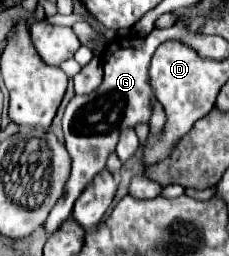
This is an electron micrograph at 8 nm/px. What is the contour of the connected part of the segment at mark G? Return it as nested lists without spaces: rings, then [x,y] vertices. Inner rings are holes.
[[[181,20],[181,22],[177,22],[177,24],[173,24],[171,28],[155,28],[147,38],[139,38],[139,36],[119,36],[119,38],[115,38],[113,42],[109,42],[109,46],[107,46],[107,50],[105,50],[105,54],[103,54],[103,70],[105,70],[105,78],[103,78],[103,84],[95,90],[95,92],[91,92],[91,94],[85,94],[85,96],[75,96],[69,104],[67,104],[67,110],[65,110],[65,116],[63,116],[63,132],[65,132],[65,146],[69,148],[69,154],[71,154],[71,158],[73,158],[73,170],[71,170],[71,178],[69,178],[69,184],[67,184],[67,188],[65,188],[65,196],[55,204],[55,208],[53,208],[53,212],[49,214],[49,218],[47,218],[47,222],[45,222],[45,230],[47,230],[47,236],[51,236],[51,234],[55,234],[59,228],[61,228],[61,224],[65,222],[65,220],[69,220],[69,214],[71,214],[71,210],[73,210],[73,204],[75,204],[75,200],[79,198],[79,194],[83,192],[83,188],[105,168],[105,162],[107,162],[107,158],[109,158],[109,154],[111,152],[115,152],[115,146],[117,146],[117,142],[119,142],[119,132],[121,130],[127,130],[127,128],[135,128],[137,124],[147,124],[149,122],[149,118],[151,118],[151,84],[149,84],[149,64],[151,64],[151,56],[153,56],[153,52],[155,52],[155,48],[159,46],[159,44],[163,44],[165,40],[171,40],[171,38],[175,38],[175,40],[181,40],[181,42],[187,42],[187,44],[191,44],[191,48],[193,48],[193,44],[195,44],[195,38],[201,38],[203,34],[201,32],[191,32],[189,30],[189,26]]]

